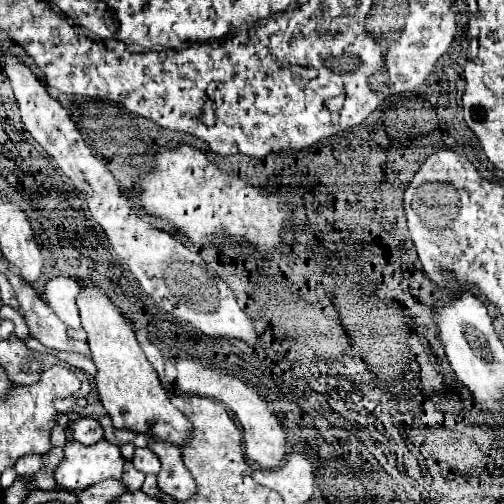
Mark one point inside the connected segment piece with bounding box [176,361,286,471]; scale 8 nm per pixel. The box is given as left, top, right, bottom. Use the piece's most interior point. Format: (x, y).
(264, 443)

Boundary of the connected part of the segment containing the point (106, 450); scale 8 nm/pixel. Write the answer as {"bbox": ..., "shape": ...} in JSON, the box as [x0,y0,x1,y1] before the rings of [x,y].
{"bbox":[54,439,124,491],"shape":[[[106,439],[94,443],[94,445],[80,445],[76,441],[68,441],[64,445],[64,459],[60,461],[60,465],[54,471],[54,479],[56,479],[56,491],[82,491],[98,481],[104,479],[120,479],[122,477],[122,469],[124,469],[124,459],[120,455],[120,447],[108,443]]]}

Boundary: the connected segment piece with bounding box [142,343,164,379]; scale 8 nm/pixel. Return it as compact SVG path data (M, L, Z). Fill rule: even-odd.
M142 343L142 351L146 353L148 361L154 365L158 377L162 379L162 377L164 377L164 357L162 357L160 349L158 349L156 345L152 345L152 343Z

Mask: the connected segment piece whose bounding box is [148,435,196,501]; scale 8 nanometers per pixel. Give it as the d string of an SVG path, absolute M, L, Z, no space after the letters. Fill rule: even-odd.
M154 435L148 437L148 449L156 453L162 467L158 473L158 487L168 493L176 501L186 501L196 491L196 481L192 481L192 475L188 469L184 469L180 449L178 445L166 443Z

